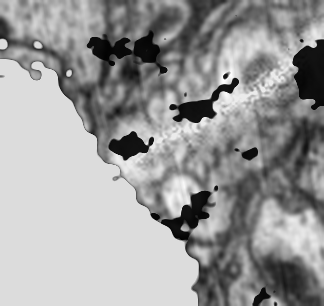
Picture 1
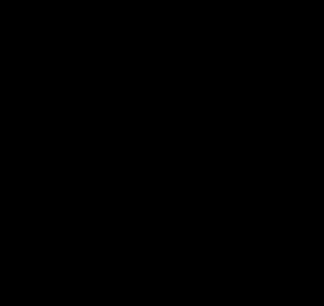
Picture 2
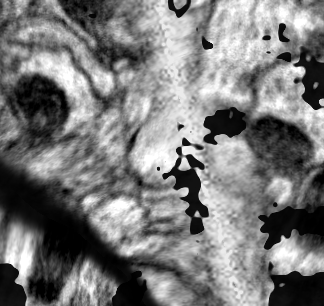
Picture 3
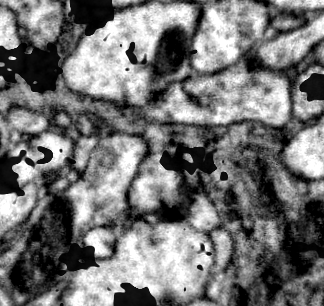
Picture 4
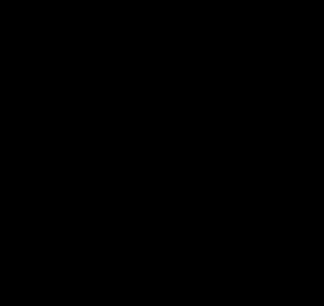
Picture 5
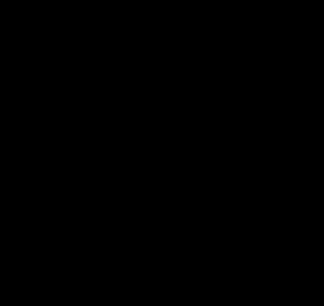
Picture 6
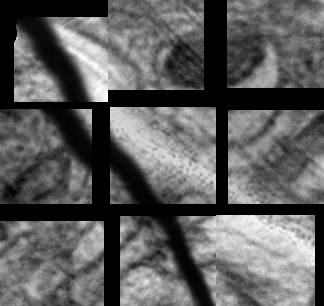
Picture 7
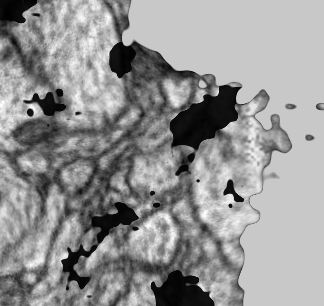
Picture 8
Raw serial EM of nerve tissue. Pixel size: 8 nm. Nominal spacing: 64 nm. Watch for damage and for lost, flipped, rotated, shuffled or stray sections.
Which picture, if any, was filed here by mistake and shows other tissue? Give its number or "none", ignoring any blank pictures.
4

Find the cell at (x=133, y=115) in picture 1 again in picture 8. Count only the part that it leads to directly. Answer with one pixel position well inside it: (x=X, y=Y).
(x=153, y=175)

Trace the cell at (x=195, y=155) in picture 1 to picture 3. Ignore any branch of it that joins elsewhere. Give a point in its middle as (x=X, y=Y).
(x=89, y=201)

